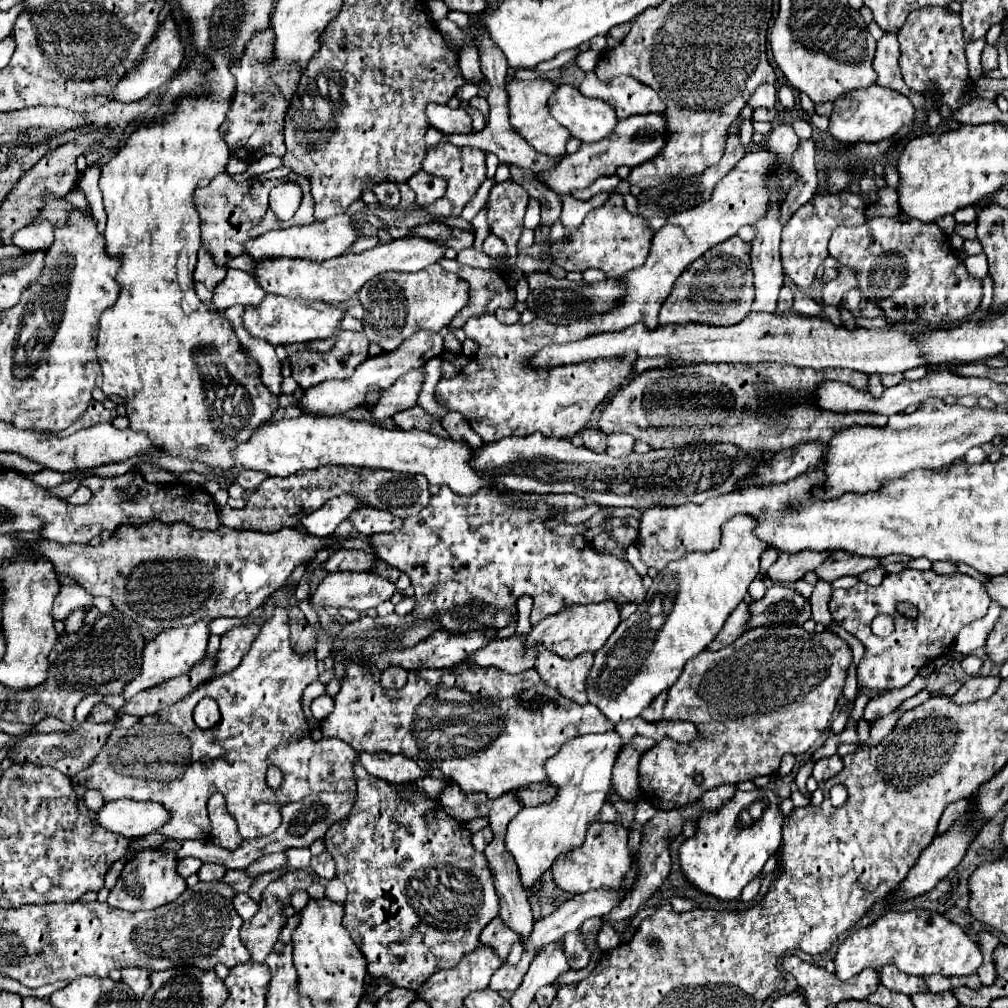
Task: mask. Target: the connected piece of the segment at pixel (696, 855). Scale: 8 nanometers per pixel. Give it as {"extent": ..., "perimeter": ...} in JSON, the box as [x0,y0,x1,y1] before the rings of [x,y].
{"extent":[679,788,783,900],"perimeter":[[[769,788],[737,792],[735,798],[715,814],[705,814],[697,822],[697,834],[679,848],[679,870],[687,882],[717,900],[739,900],[741,890],[763,870],[769,856],[781,844],[783,816],[777,794]]]}

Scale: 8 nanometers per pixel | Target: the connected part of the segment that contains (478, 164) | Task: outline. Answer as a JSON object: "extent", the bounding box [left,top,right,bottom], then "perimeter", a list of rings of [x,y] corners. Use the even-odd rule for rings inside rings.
{"extent":[399,140,485,216],"perimeter":[[[443,140],[443,142],[439,142],[437,146],[429,148],[429,152],[427,152],[427,156],[425,156],[425,160],[423,160],[423,170],[447,180],[449,186],[447,186],[445,196],[439,198],[437,202],[429,204],[429,206],[419,206],[419,204],[415,202],[413,190],[411,190],[407,184],[399,184],[399,192],[401,192],[401,204],[399,204],[399,208],[401,208],[401,210],[413,210],[413,206],[415,206],[415,208],[421,208],[421,210],[429,212],[431,216],[439,216],[439,214],[441,214],[441,216],[459,216],[461,210],[465,208],[465,204],[475,196],[475,192],[479,190],[479,186],[481,186],[483,180],[485,180],[485,152],[481,152],[481,150],[477,150],[477,148],[469,148],[469,146],[457,148],[457,146],[453,146],[451,142]]]}

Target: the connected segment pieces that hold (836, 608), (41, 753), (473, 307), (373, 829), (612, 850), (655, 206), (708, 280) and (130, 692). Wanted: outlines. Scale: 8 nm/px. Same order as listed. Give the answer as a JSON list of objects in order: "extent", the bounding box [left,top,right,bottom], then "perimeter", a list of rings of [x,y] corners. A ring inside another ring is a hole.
[{"extent":[829,570,991,692],"perimeter":[[[905,570],[901,574],[887,574],[879,586],[869,586],[859,582],[849,590],[835,590],[829,602],[833,620],[843,626],[849,634],[859,638],[865,646],[865,654],[857,666],[859,688],[871,692],[885,692],[893,688],[905,688],[927,664],[945,656],[959,630],[973,620],[979,620],[987,614],[991,604],[985,584],[967,576],[967,574],[935,574]],[[897,602],[911,602],[919,610],[915,618],[901,616],[895,610]],[[879,614],[889,614],[895,622],[893,632],[887,638],[879,638],[871,632],[871,622]]]},{"extent":[7,720,117,776],"perimeter":[[[117,720],[109,722],[109,724],[93,724],[93,722],[83,722],[81,726],[69,730],[69,732],[39,732],[39,734],[31,734],[25,736],[23,740],[19,740],[13,748],[9,748],[7,758],[13,764],[37,764],[37,766],[51,766],[61,770],[67,776],[73,776],[85,768],[91,766],[93,758],[97,756],[97,750],[105,744],[105,740],[109,738],[109,732],[117,726]]]},{"extent":[439,258,515,332],"perimeter":[[[447,258],[441,260],[439,264],[469,284],[469,304],[453,318],[453,324],[449,324],[451,332],[463,328],[465,322],[473,316],[493,314],[497,308],[515,306],[515,292],[509,290],[507,280],[499,272],[463,266],[457,260]]]},{"extent":[325,760,499,990],"perimeter":[[[357,760],[353,762],[353,776],[357,776],[357,790],[359,790],[359,798],[349,814],[347,820],[337,822],[329,828],[329,832],[325,834],[325,846],[327,852],[333,856],[337,872],[335,878],[343,880],[347,886],[347,900],[345,900],[345,916],[343,916],[343,924],[345,928],[351,932],[353,942],[359,946],[359,950],[363,952],[365,960],[367,960],[367,972],[377,978],[377,976],[387,976],[391,980],[391,984],[399,986],[399,988],[409,988],[409,990],[417,990],[421,988],[421,984],[433,976],[437,970],[443,968],[453,968],[459,964],[459,960],[473,952],[479,946],[479,934],[485,928],[485,924],[489,924],[489,920],[493,920],[495,916],[499,916],[499,898],[495,894],[493,888],[493,874],[489,870],[487,858],[477,852],[471,844],[471,832],[457,822],[455,818],[447,816],[445,810],[437,804],[437,800],[431,800],[429,796],[425,796],[423,792],[415,792],[407,802],[397,800],[397,786],[391,786],[385,780],[379,780],[375,776],[371,776],[369,772],[365,772],[365,768],[361,768],[361,764],[357,764]]]},{"extent":[551,822,631,894],"perimeter":[[[615,822],[591,824],[583,846],[569,852],[565,856],[565,860],[559,860],[551,868],[555,886],[563,892],[569,892],[569,894],[583,894],[583,892],[589,892],[589,890],[595,890],[601,886],[619,888],[623,876],[631,868],[631,852],[627,846],[627,838],[629,838],[629,834],[621,824],[615,824]]]},{"extent":[637,127,745,218],"perimeter":[[[740,127],[735,134],[731,134],[727,138],[727,150],[725,150],[725,156],[721,158],[721,162],[717,166],[711,166],[707,168],[703,174],[697,174],[697,176],[691,176],[691,178],[673,178],[673,180],[665,180],[663,184],[655,186],[655,188],[649,188],[649,190],[641,190],[641,194],[637,196],[637,204],[639,204],[639,214],[643,218],[653,218],[653,216],[671,216],[671,214],[677,214],[677,212],[683,212],[687,208],[693,208],[697,206],[699,202],[707,200],[715,188],[715,184],[745,156],[745,148],[741,144],[740,140]]]},{"extent":[659,236,753,326],"perimeter":[[[737,236],[713,246],[705,256],[699,256],[689,268],[677,278],[671,294],[659,312],[659,324],[685,324],[699,322],[711,326],[733,326],[751,312],[753,304],[753,272],[749,268],[751,246]],[[707,292],[713,292],[713,306],[707,306]]]},{"extent":[123,620,211,700],"perimeter":[[[199,620],[193,626],[181,626],[181,628],[171,628],[171,630],[163,630],[157,638],[149,640],[145,644],[145,654],[143,654],[143,666],[139,668],[139,674],[133,682],[127,684],[127,688],[123,690],[123,698],[129,700],[131,696],[135,696],[137,692],[143,692],[147,688],[153,688],[157,684],[163,684],[165,680],[173,680],[177,676],[185,676],[189,674],[189,668],[193,668],[193,664],[205,660],[207,656],[207,642],[209,642],[211,630],[209,630],[209,622],[207,620]]]}]

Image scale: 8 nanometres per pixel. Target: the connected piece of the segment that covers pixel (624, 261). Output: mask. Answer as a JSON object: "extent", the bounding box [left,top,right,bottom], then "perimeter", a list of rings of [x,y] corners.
{"extent":[551,192,653,278],"perimeter":[[[613,192],[605,206],[591,210],[579,230],[569,238],[563,238],[561,242],[555,242],[551,246],[551,252],[555,264],[563,266],[567,272],[599,268],[611,278],[621,278],[625,272],[639,268],[645,262],[651,248],[651,236],[653,230],[647,226],[647,222],[641,216],[631,214],[623,206],[623,196],[619,192]]]}

